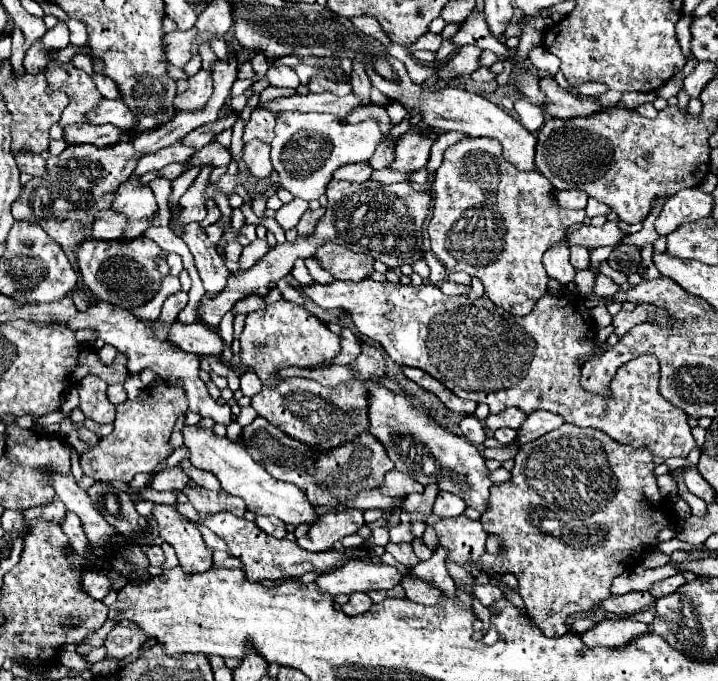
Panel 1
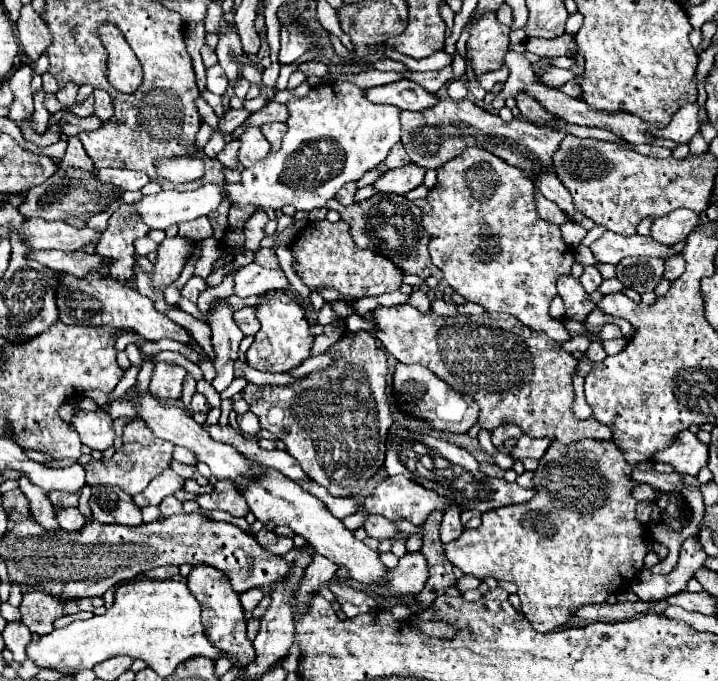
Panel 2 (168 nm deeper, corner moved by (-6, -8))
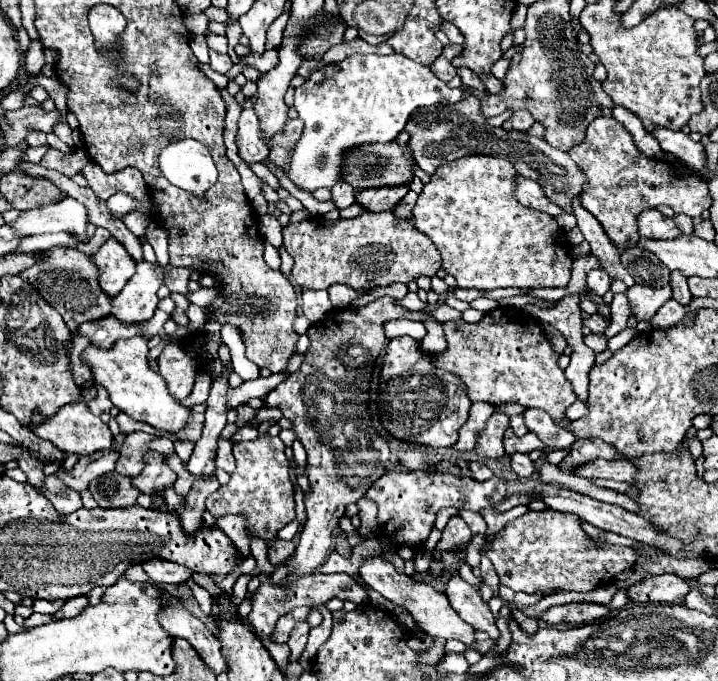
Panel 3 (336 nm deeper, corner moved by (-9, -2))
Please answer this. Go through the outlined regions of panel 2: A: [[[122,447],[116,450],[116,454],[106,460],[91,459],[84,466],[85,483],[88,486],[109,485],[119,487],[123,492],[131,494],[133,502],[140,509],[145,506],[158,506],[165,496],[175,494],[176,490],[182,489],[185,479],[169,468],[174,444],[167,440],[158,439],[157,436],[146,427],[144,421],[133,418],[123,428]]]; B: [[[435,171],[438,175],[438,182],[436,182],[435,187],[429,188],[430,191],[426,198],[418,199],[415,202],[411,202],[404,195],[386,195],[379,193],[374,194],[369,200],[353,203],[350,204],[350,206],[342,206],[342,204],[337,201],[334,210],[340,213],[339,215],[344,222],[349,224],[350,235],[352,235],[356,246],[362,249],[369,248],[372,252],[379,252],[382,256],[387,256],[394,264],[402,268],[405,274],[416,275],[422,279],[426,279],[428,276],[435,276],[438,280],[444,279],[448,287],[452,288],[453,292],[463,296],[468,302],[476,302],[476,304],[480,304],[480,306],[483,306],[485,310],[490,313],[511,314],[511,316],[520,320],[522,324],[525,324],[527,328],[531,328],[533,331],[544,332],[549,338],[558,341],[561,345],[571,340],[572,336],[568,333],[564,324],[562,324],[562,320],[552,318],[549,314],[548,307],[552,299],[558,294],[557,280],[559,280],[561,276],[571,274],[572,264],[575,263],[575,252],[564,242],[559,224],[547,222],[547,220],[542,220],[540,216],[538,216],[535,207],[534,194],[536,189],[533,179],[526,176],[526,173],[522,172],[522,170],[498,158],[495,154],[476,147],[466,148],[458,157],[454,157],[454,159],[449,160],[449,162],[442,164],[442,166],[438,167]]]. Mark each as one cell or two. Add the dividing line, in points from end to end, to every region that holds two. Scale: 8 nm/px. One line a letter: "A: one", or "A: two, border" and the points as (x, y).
A: two, border (168, 468), (150, 482), (132, 496)
B: two, border (415, 202), (422, 211), (421, 225), (428, 236), (429, 258), (441, 271), (443, 278)

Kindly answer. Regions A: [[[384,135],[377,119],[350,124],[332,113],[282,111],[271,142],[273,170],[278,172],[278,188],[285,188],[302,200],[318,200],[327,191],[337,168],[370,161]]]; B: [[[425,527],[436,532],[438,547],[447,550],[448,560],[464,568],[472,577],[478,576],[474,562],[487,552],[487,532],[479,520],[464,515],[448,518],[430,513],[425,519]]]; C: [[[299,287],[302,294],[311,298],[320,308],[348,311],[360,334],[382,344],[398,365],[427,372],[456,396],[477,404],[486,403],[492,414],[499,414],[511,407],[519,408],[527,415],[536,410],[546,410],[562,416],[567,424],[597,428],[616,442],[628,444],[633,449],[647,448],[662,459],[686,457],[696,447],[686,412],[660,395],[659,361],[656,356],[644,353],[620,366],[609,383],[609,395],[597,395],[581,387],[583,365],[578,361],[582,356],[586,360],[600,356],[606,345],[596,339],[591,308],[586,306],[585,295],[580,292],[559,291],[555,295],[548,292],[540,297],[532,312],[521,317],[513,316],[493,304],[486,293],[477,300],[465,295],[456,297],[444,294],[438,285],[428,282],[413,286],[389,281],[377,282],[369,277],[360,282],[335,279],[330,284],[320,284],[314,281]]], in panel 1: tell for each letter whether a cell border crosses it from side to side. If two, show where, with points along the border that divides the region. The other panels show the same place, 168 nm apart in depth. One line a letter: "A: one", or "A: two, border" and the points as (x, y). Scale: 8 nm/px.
A: one
B: one
C: one

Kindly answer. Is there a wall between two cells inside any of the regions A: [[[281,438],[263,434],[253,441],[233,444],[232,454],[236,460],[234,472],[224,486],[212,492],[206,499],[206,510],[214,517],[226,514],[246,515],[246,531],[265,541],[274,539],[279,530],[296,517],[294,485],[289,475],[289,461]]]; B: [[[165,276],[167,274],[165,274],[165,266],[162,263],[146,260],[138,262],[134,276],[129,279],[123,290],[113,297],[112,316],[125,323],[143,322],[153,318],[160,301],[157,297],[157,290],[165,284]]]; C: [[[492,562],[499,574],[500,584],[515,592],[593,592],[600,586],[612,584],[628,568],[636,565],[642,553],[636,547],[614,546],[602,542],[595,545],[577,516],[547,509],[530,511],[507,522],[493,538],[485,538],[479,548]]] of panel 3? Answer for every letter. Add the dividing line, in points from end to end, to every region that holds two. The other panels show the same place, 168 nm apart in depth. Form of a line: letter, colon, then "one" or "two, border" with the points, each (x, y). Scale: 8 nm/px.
A: one
B: one
C: one

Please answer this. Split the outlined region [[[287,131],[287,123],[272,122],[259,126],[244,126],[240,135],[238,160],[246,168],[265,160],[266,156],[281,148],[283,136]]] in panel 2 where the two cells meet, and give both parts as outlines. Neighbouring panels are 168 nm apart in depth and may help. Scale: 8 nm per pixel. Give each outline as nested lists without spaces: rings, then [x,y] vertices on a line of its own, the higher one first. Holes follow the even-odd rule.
[[[272,122],[263,124],[261,130],[266,140],[271,144],[271,153],[277,152],[281,148],[283,136],[287,131],[287,123]]]
[[[244,126],[239,140],[238,160],[246,168],[254,167],[254,164],[271,155],[271,144],[259,126]]]

